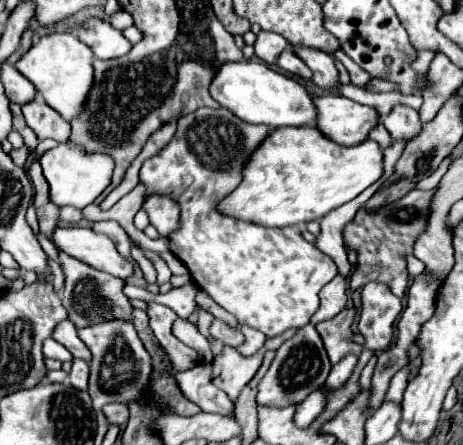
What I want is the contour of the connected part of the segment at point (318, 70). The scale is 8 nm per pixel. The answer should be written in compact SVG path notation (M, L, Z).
M290 44L290 48L294 48L294 54L298 54L304 60L304 64L312 70L312 82L314 84L318 84L320 88L326 88L326 90L328 88L336 88L336 84L338 84L338 70L336 70L334 58L330 54L326 54L326 52L318 50L318 48L306 48L306 46L294 46L294 44Z

